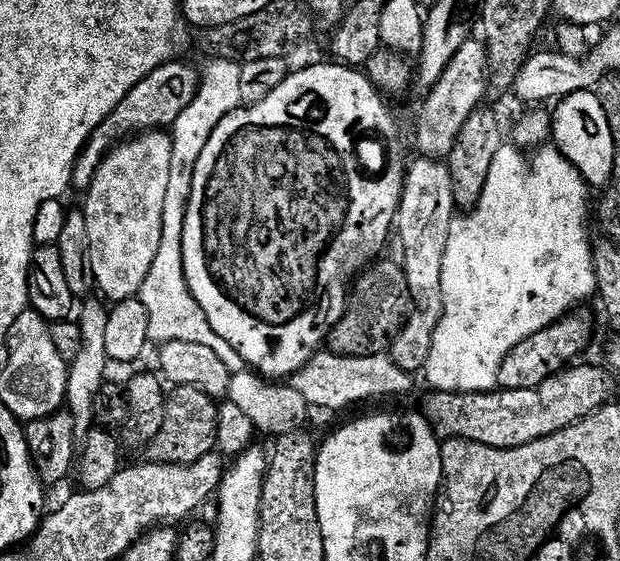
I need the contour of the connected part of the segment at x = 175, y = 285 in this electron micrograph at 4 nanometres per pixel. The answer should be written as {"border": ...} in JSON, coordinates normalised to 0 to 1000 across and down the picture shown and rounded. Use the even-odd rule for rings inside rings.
{"border":[[[342,107],[332,125],[326,125],[326,144],[321,166],[298,191],[298,198],[282,214],[279,225],[279,291],[273,312],[273,348],[266,351],[266,383],[263,385],[263,424],[253,447],[253,462],[247,462],[247,476],[240,483],[240,497],[234,497],[227,535],[239,556],[239,597],[250,611],[266,608],[292,608],[298,611],[324,611],[337,619],[369,654],[374,665],[394,663],[395,652],[389,633],[337,576],[331,554],[318,540],[318,533],[305,519],[295,474],[295,399],[302,389],[302,364],[311,340],[311,312],[318,305],[318,283],[324,283],[324,269],[331,269],[331,255],[337,255],[337,241],[363,212],[363,205],[377,201],[392,187],[389,176],[389,127],[392,118],[374,109]]]}

